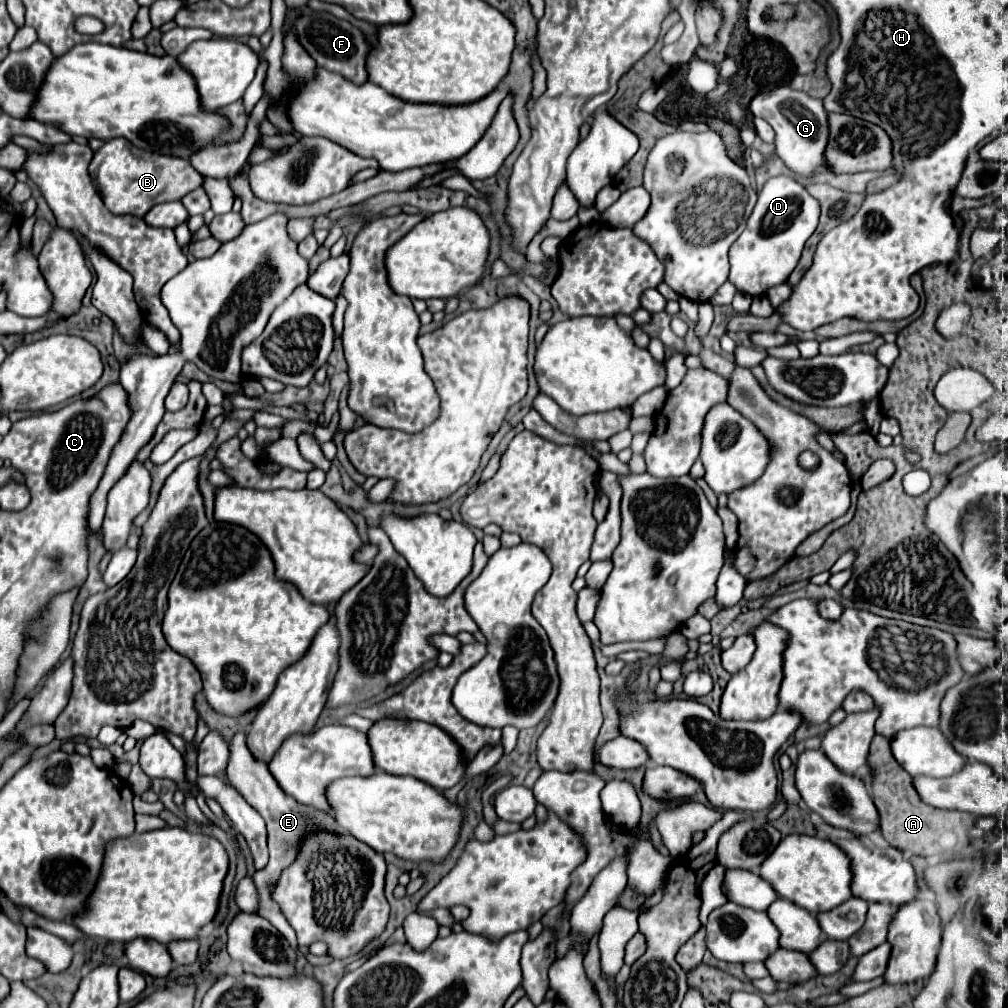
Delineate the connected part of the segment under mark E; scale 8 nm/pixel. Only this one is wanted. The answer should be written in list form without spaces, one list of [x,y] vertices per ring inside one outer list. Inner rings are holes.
[[[236,734],[234,740],[232,740],[232,746],[230,746],[230,760],[228,760],[228,768],[226,768],[226,774],[228,774],[228,782],[232,788],[236,788],[242,798],[266,820],[266,828],[268,828],[268,852],[270,852],[270,862],[264,870],[258,870],[252,880],[254,880],[254,886],[256,886],[256,892],[258,892],[258,914],[266,920],[270,920],[276,930],[280,930],[284,934],[284,938],[294,946],[294,950],[298,948],[296,944],[296,934],[292,930],[292,926],[288,924],[288,920],[282,916],[282,912],[276,912],[276,902],[270,900],[270,894],[272,894],[272,884],[278,882],[278,876],[294,864],[294,860],[298,858],[298,850],[300,850],[300,844],[302,840],[308,836],[308,834],[316,834],[316,832],[330,832],[330,834],[336,834],[336,836],[342,836],[342,828],[336,824],[334,818],[330,818],[324,810],[318,810],[314,806],[306,806],[306,804],[300,804],[296,802],[294,798],[290,798],[288,794],[282,792],[282,788],[278,786],[278,782],[274,780],[274,776],[270,774],[268,766],[264,762],[258,762],[252,752],[248,750],[246,746],[246,736],[244,734]]]

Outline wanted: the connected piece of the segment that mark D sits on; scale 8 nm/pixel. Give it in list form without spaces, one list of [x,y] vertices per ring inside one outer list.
[[[774,176],[758,192],[758,202],[748,218],[746,230],[730,248],[730,282],[736,290],[762,296],[768,288],[788,280],[798,264],[804,242],[818,226],[820,204],[792,176]]]

